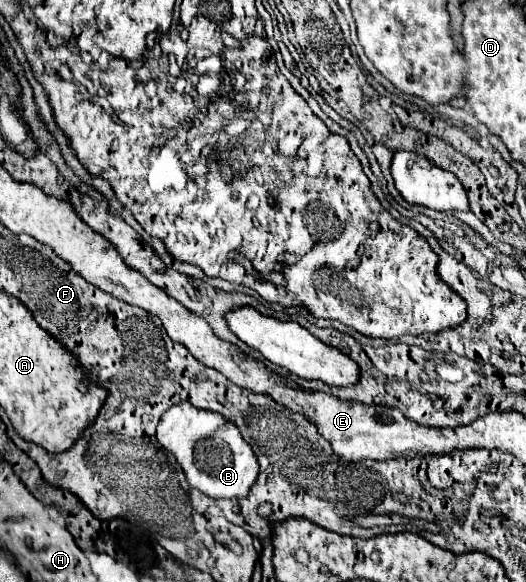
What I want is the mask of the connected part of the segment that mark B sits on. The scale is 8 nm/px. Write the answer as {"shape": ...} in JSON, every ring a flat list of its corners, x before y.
{"shape":[[191,403,173,405,161,415,155,437,163,449,175,455,189,485,209,497,241,499,257,479,259,465,253,449,245,443,235,423,223,419,219,413,197,409]]}

